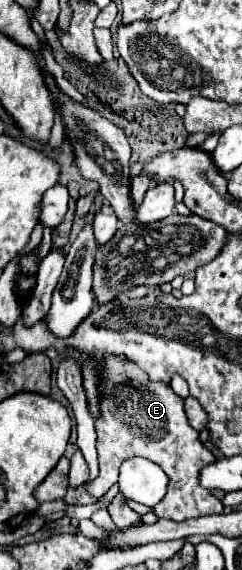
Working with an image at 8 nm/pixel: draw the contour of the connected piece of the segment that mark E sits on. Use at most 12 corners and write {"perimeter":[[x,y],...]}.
{"perimeter":[[102,355],[100,499],[130,457],[168,475],[156,517],[222,513],[198,485],[216,455],[184,401],[132,361]]}

